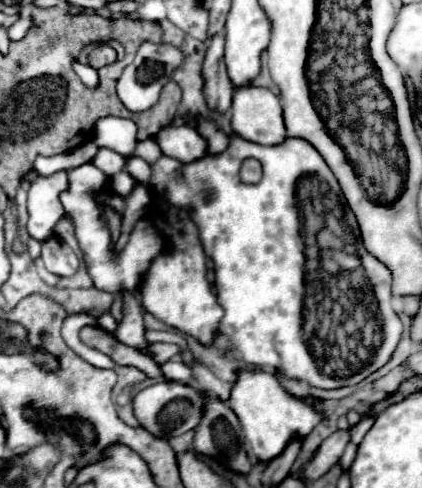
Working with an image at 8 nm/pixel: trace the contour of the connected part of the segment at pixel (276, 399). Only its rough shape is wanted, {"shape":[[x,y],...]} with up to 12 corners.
{"shape":[[240,370],[223,402],[248,455],[276,458],[320,410],[274,372]]}

